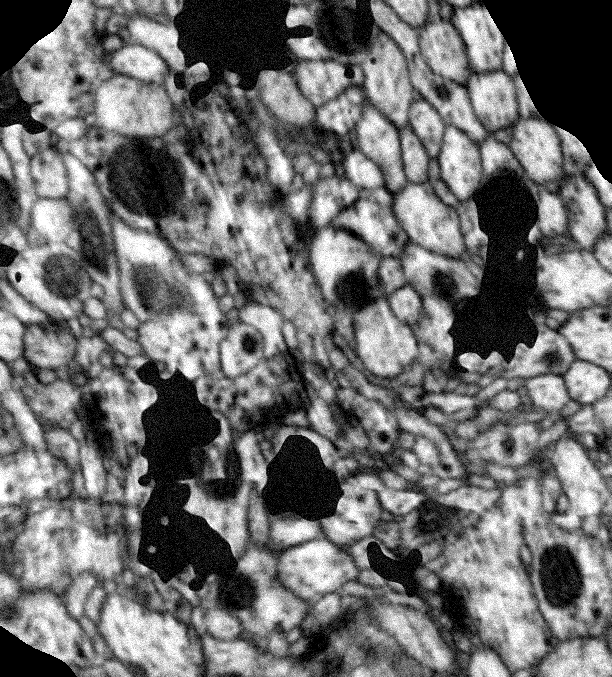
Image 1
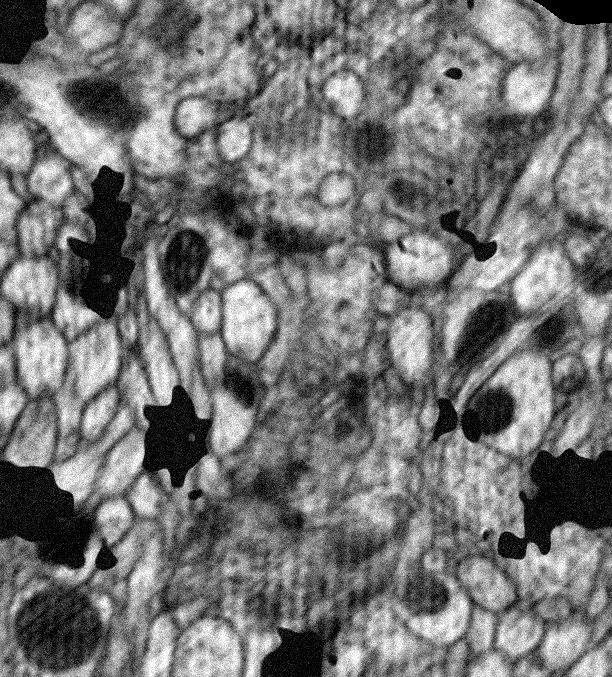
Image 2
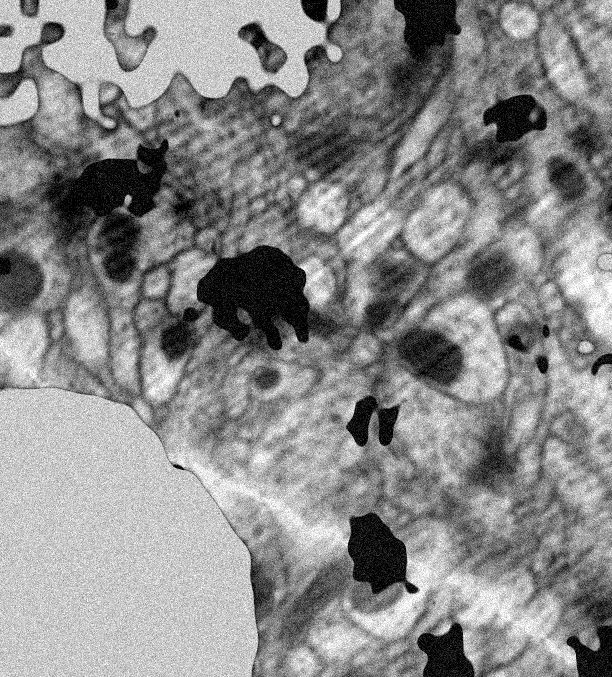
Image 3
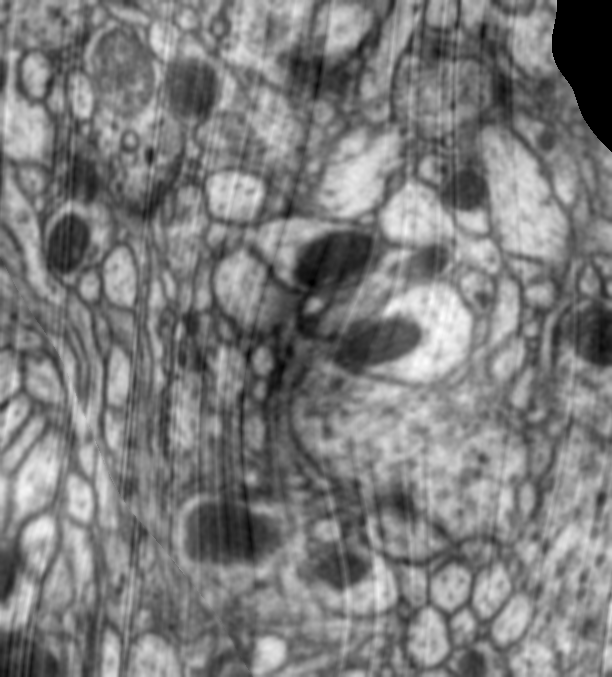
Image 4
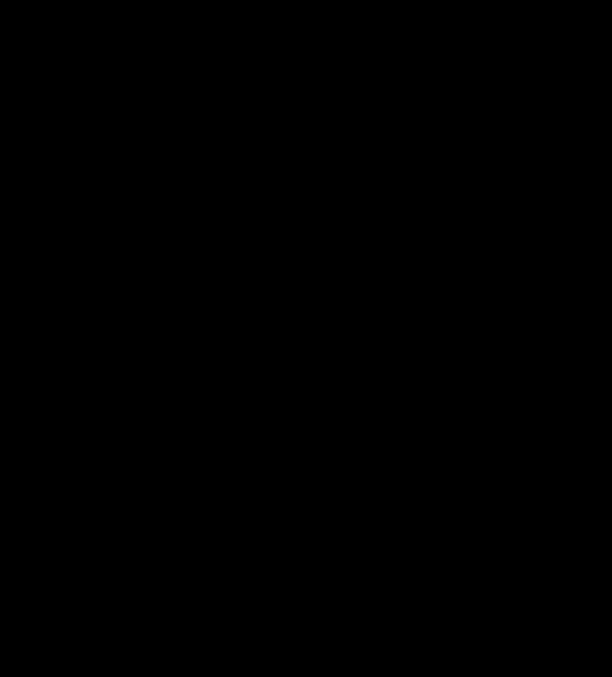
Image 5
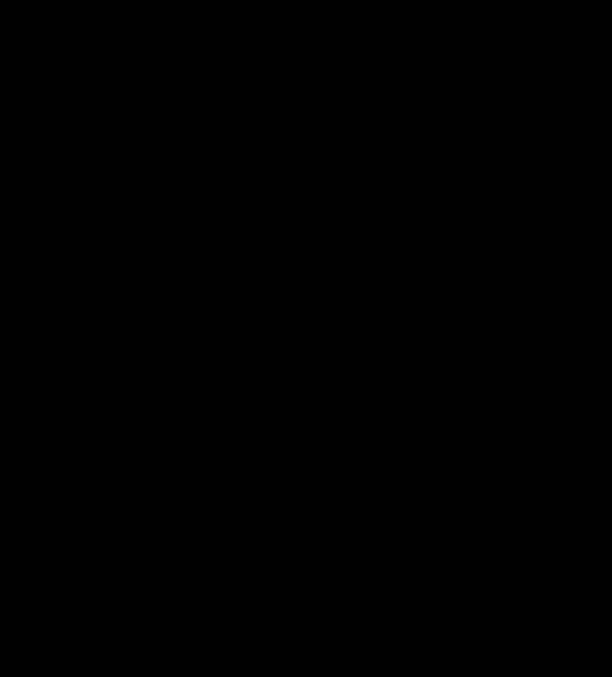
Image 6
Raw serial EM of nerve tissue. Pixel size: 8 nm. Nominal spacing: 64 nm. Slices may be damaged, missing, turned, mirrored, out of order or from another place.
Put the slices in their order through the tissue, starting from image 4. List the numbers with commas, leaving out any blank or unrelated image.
4, 2, 3, 1

